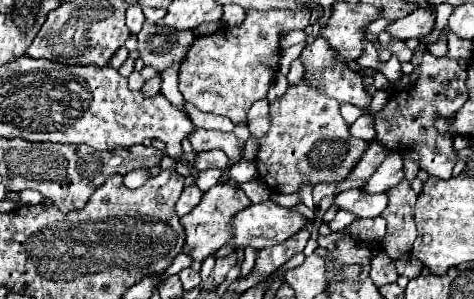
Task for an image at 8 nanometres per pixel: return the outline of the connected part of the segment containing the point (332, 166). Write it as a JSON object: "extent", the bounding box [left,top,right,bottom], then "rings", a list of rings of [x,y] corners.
{"extent":[256,82,368,194],"rings":[[[304,82],[290,86],[282,98],[270,104],[270,122],[268,134],[260,140],[256,166],[258,178],[280,194],[294,194],[304,182],[318,184],[344,178],[368,148],[366,140],[350,136],[350,126],[340,116],[338,102],[318,94]]]}

